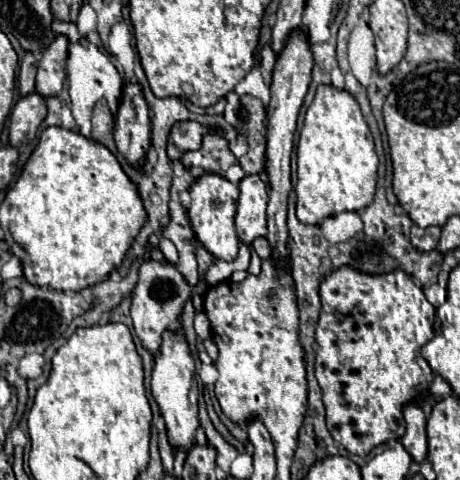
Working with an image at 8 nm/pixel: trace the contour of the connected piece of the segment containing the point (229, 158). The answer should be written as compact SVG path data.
M206 134L202 138L202 146L194 152L182 152L180 156L182 164L186 168L200 166L210 172L226 170L230 164L234 164L234 154L228 148L228 142L218 134Z

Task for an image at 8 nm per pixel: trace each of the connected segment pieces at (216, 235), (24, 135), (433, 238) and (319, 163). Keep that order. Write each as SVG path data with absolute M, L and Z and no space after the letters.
M206 174L202 178L198 178L192 186L190 186L190 194L192 194L192 204L188 210L192 228L194 228L194 236L196 240L218 260L226 260L232 262L238 258L238 234L234 228L234 214L236 214L236 200L238 200L238 186L228 182L222 176L216 174Z
M38 92L22 96L10 116L10 144L22 148L32 142L42 120L46 118L46 100Z
M412 226L410 232L410 240L414 244L414 248L422 250L422 252L430 252L438 248L438 240L440 240L442 228L440 226L428 226L428 228L420 228L420 226Z
M318 86L314 102L306 110L298 138L296 216L304 224L322 224L334 214L362 210L374 198L378 180L378 156L374 138L352 94L332 86Z

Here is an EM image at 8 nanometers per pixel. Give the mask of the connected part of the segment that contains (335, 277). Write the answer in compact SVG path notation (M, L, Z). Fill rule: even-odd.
M348 264L340 266L338 270L334 270L332 274L328 274L322 284L320 284L320 298L322 298L322 310L320 310L320 318L318 318L318 326L316 326L316 380L322 388L322 402L326 408L326 426L332 434L332 438L336 438L336 442L340 446L344 446L350 454L356 456L366 456L374 446L380 446L388 440L400 440L404 436L406 424L404 424L404 416L402 416L402 406L404 402L410 402L414 396L418 396L420 392L428 390L432 384L432 370L428 366L428 362L424 358L420 358L420 348L432 340L434 332L432 332L432 322L434 322L434 306L426 300L422 288L418 288L412 280L412 276L408 276L402 270L392 270L388 274L366 274L360 272Z

